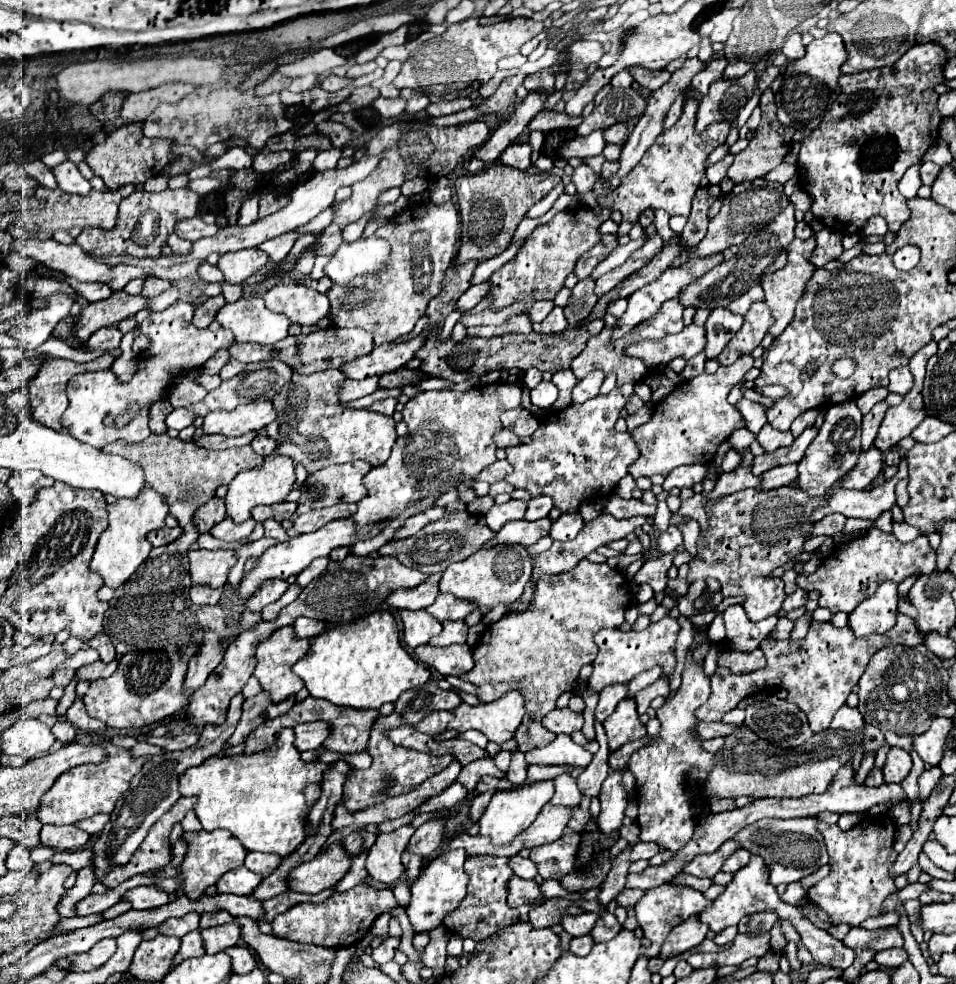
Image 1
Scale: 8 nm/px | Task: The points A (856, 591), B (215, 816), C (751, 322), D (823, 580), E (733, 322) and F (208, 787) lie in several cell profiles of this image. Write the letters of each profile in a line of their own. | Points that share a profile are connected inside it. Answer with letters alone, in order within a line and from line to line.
A D
B F
C
E

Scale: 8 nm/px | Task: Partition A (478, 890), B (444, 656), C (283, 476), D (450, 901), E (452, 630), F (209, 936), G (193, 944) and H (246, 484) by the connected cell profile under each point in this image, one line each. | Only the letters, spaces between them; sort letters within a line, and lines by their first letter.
A
B
C H
D
E
F
G

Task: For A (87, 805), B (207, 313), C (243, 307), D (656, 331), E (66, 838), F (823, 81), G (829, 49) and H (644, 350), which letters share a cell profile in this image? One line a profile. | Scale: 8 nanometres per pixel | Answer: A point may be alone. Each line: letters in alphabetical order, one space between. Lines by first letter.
A
B
C
D
E
F G
H

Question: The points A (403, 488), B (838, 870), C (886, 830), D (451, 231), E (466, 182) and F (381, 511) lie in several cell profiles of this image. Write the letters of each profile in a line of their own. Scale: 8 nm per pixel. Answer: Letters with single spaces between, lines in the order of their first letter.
A F
B C
D
E

